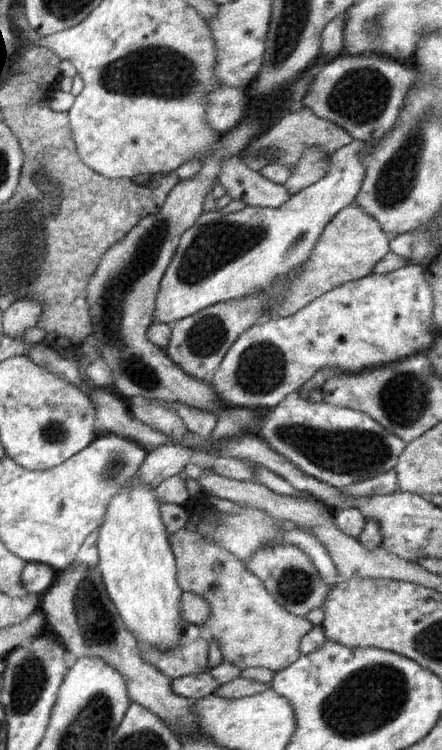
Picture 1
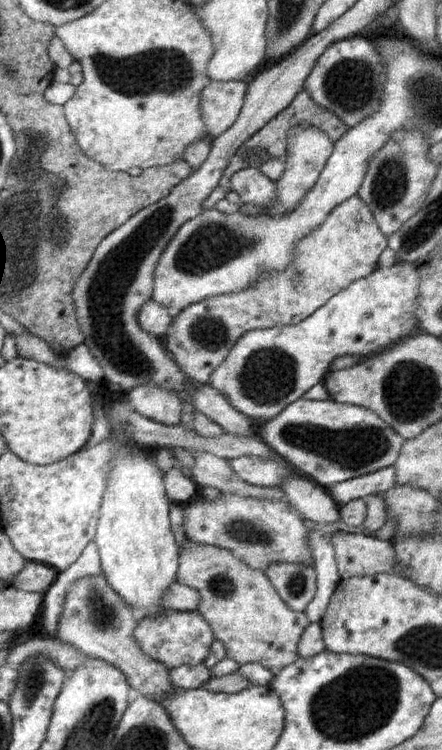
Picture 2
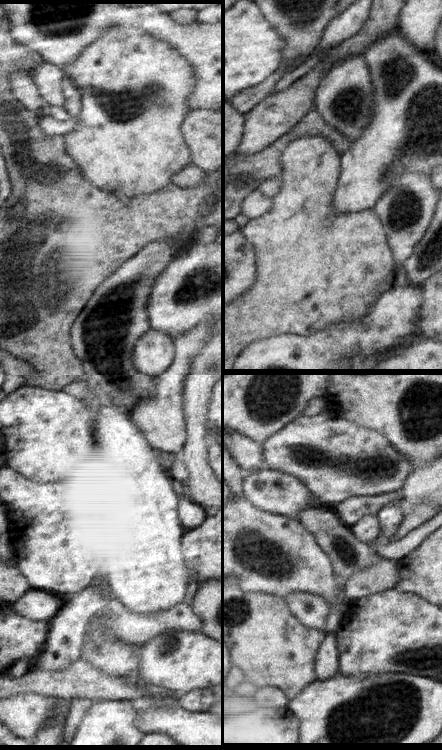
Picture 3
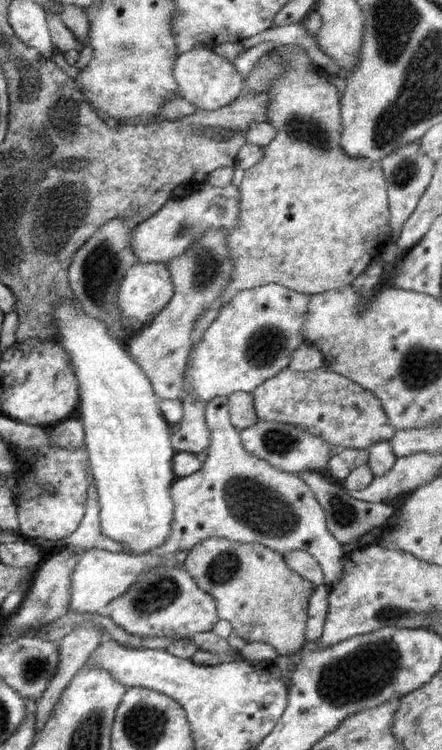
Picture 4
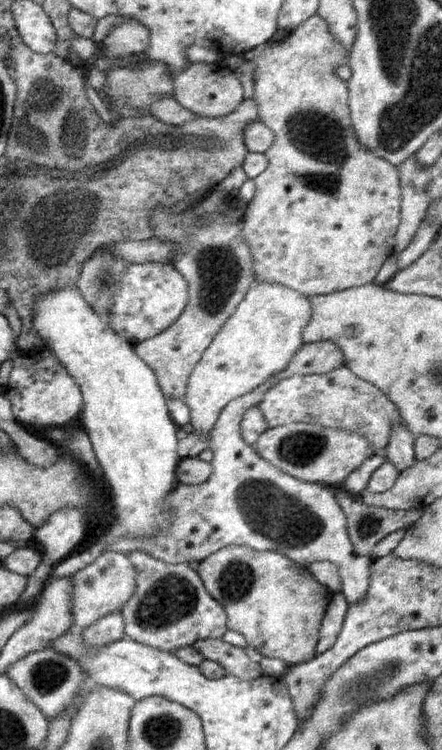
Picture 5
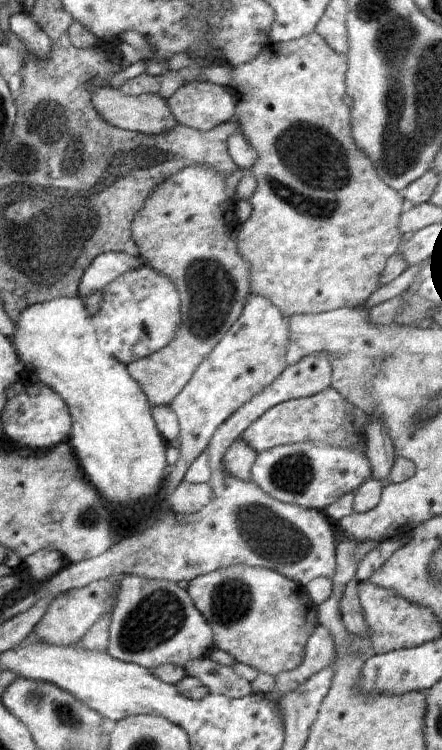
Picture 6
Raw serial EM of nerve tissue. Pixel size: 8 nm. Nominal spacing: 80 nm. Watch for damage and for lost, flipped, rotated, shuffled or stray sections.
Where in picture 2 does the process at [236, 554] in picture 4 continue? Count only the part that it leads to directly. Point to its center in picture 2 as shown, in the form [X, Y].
[247, 616]

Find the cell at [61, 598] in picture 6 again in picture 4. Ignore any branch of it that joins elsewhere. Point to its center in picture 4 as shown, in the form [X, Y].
[100, 576]

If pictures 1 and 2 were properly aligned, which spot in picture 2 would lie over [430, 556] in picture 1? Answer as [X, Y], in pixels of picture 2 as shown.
[425, 553]

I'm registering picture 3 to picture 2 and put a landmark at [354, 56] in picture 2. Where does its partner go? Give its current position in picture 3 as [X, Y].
[356, 81]

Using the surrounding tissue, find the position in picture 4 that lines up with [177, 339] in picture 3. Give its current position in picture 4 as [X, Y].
[174, 279]

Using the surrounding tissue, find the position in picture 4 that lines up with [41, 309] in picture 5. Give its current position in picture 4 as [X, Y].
[37, 301]

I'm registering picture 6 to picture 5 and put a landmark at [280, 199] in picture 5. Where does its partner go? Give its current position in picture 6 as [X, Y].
[272, 221]

